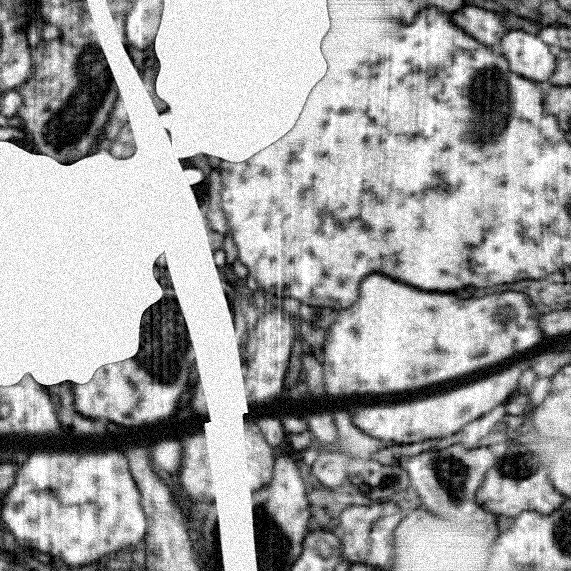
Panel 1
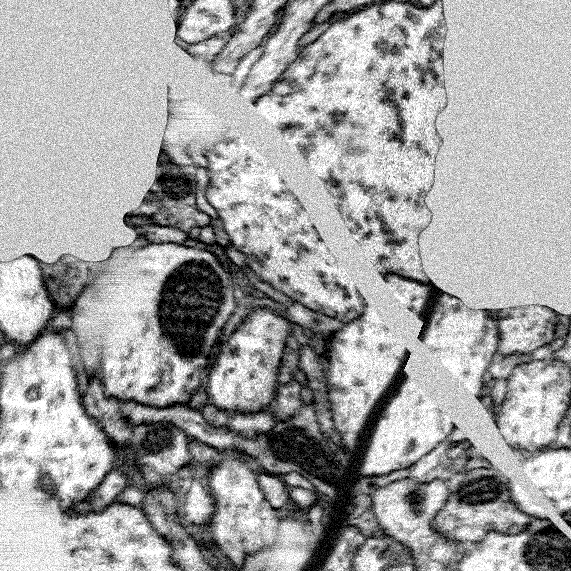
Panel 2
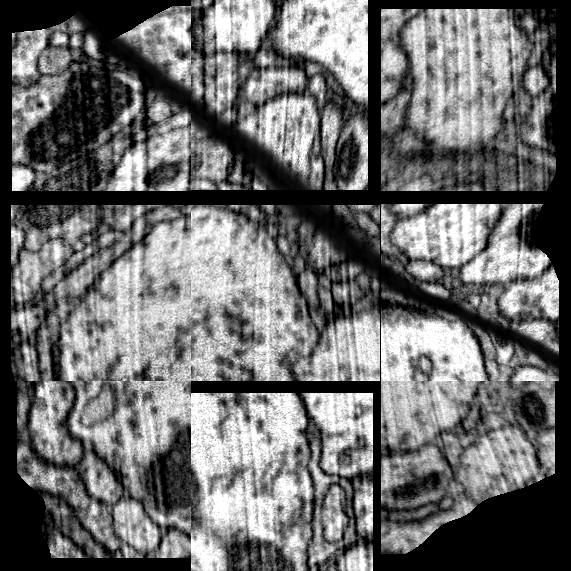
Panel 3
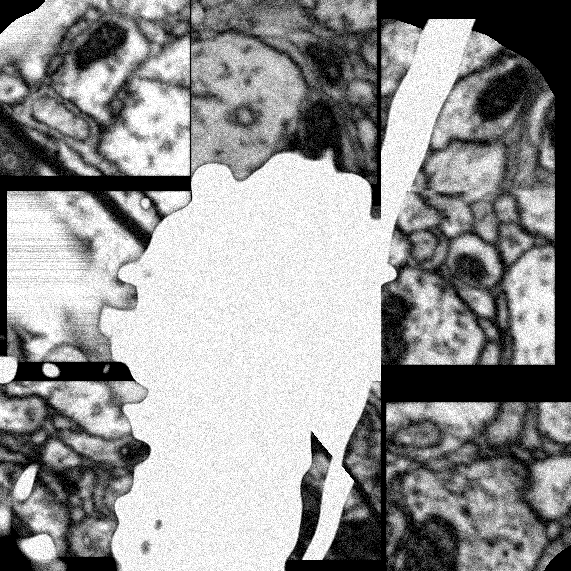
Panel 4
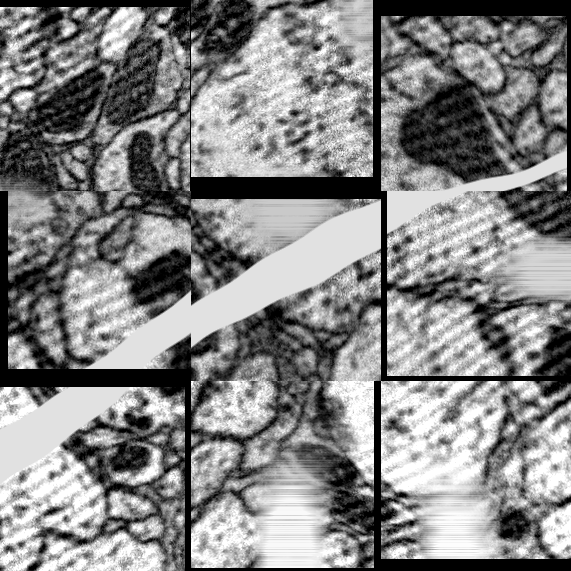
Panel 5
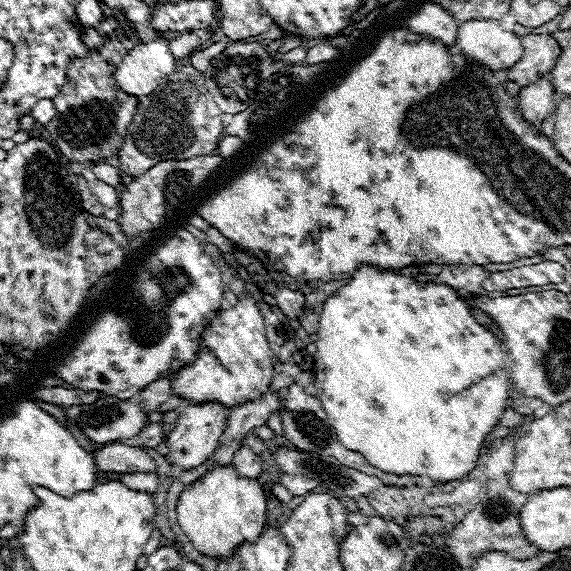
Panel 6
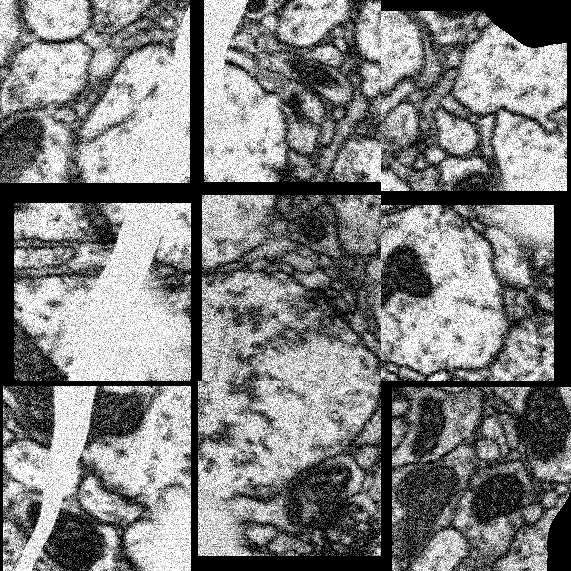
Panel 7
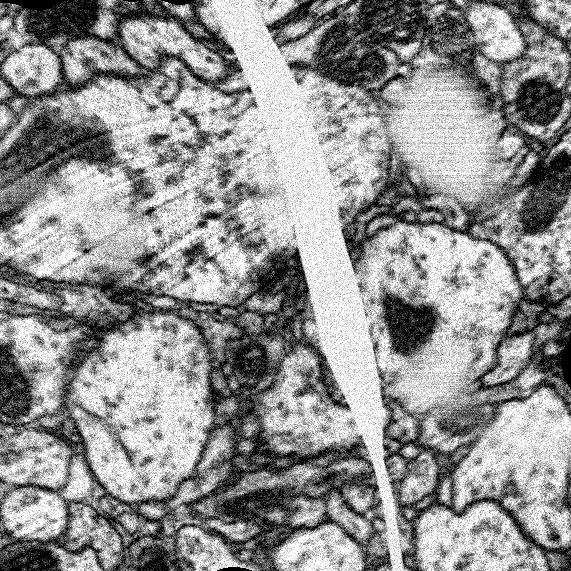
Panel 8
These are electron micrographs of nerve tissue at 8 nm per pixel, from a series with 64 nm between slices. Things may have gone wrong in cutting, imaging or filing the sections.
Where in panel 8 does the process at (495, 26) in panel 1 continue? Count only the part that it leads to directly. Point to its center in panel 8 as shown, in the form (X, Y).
(92, 53)

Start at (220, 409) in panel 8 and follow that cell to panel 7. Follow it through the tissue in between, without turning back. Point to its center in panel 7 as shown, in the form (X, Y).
(299, 166)

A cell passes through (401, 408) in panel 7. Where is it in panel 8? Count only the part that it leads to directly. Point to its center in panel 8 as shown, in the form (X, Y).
(413, 174)

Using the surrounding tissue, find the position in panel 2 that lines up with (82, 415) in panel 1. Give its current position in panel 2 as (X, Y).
(108, 394)

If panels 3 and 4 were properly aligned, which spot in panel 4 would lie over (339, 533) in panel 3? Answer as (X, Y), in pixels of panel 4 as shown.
(47, 105)

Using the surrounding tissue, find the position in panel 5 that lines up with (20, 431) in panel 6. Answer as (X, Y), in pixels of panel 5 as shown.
(48, 478)

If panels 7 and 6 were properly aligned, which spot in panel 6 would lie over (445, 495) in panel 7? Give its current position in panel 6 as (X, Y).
(143, 133)

